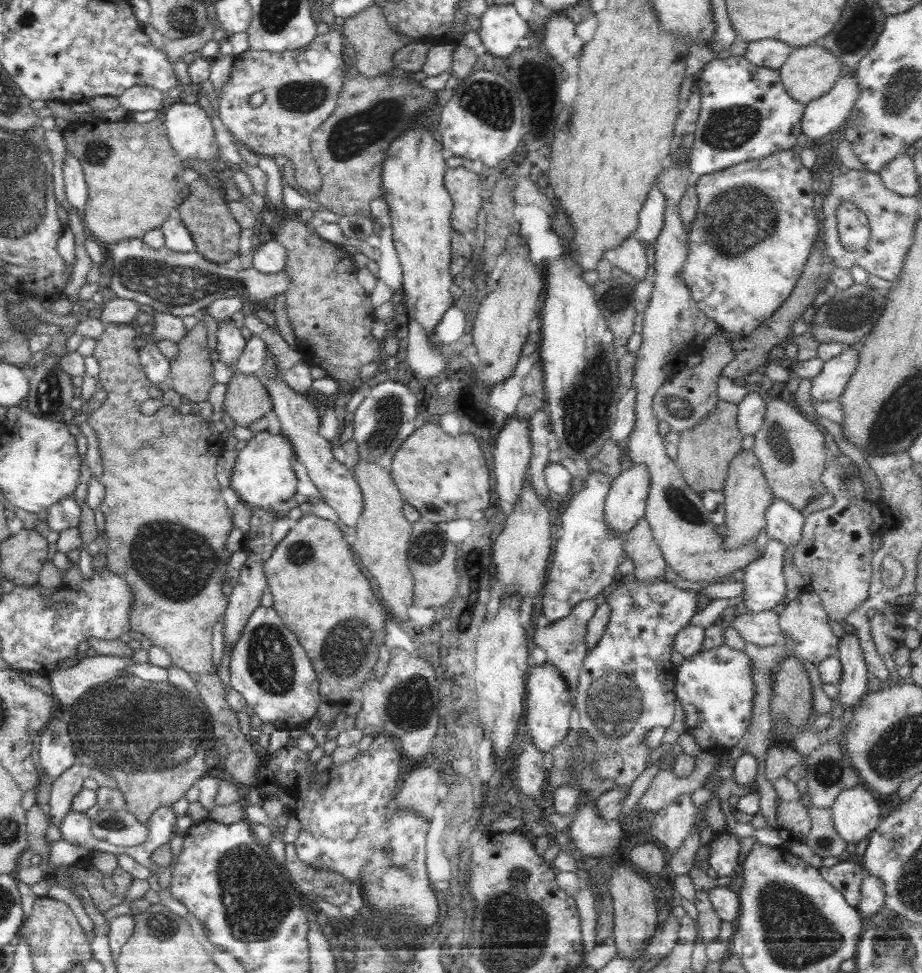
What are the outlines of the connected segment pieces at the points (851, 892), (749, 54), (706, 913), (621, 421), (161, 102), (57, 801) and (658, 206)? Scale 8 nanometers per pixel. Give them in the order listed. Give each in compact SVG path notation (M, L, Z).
M856 858L834 864L832 868L822 866L819 874L834 888L837 888L846 902L857 908L861 897L861 883L865 875L862 864Z
M758 40L758 42L748 42L743 57L752 64L778 71L793 50L794 47L780 40Z
M698 890L696 891L696 908L698 910L698 940L695 940L695 945L707 946L713 941L718 940L720 934L720 926L722 926L721 918L716 914L715 908L712 906L710 899L708 898L708 891Z
M633 386L622 391L622 396L617 403L616 418L612 428L610 428L610 438L618 444L620 448L627 444L630 433L636 424L635 391Z
M134 85L127 88L119 97L119 105L132 112L156 110L162 112L168 103L166 94L148 85Z
M76 763L53 779L49 803L50 825L59 827L61 820L66 817L66 814L69 814L74 796L83 787L84 776L80 774L80 770L82 770L81 765Z
M653 186L639 212L639 226L635 236L644 242L654 242L663 227L666 197L660 187Z

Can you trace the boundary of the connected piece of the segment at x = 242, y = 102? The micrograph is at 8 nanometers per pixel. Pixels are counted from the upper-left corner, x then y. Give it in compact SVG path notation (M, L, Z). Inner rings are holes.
M248 49L234 56L228 83L218 94L218 115L232 136L248 150L275 159L282 154L289 160L295 179L308 193L318 192L322 176L311 153L311 135L330 117L346 76L330 76L324 84L306 80L304 76L288 76L288 51L268 52ZM262 92L266 96L260 106L252 107L250 96Z

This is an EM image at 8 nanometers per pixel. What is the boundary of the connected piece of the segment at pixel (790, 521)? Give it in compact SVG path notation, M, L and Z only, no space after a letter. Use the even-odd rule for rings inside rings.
M774 498L766 510L766 536L778 540L785 548L794 548L800 544L805 517L791 504L780 498Z

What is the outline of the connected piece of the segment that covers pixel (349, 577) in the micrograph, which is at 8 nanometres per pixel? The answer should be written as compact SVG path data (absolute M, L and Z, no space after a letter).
M309 513L296 521L294 528L276 545L264 566L268 591L273 596L271 607L280 616L282 623L298 637L298 642L312 660L324 701L339 705L351 700L352 690L362 688L364 681L376 673L374 665L380 658L379 648L384 642L382 638L386 616L380 606L383 603L374 598L370 583L364 578L366 572L361 565L356 566L359 563L352 554L351 546L338 525Z

